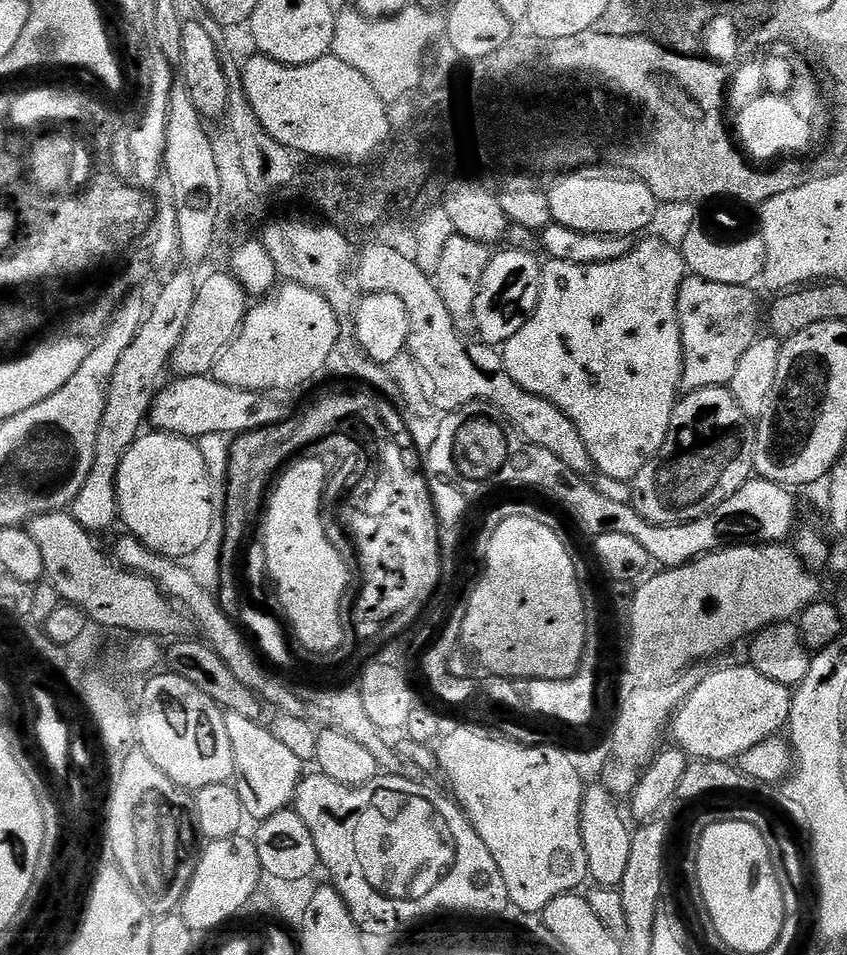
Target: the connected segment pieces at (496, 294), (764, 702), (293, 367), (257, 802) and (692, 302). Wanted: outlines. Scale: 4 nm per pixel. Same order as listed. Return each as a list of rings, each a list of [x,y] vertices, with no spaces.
[[[528,250],[503,251],[497,251],[486,266],[476,299],[476,332],[483,343],[493,346],[503,346],[518,334],[518,330],[522,330],[524,323],[532,317],[540,297],[541,261],[536,261]]]
[[[741,662],[733,668],[720,668],[717,672],[709,671],[698,682],[698,686],[677,707],[672,717],[670,736],[673,736],[675,747],[687,752],[693,761],[721,760],[739,761],[746,750],[758,746],[758,742],[773,739],[776,732],[785,727],[792,709],[793,689],[782,682],[773,682],[766,674],[758,674],[747,663]]]
[[[281,283],[271,295],[249,307],[239,334],[218,358],[214,377],[244,391],[284,394],[287,388],[314,379],[327,366],[340,340],[340,323],[341,317],[320,292]]]
[[[227,711],[224,712],[224,721],[230,746],[234,750],[234,783],[245,813],[259,822],[285,811],[296,799],[296,788],[302,779],[301,760],[294,758],[293,752],[283,742],[278,742],[271,727]]]
[[[693,275],[682,282],[676,313],[684,347],[684,376],[680,386],[685,393],[731,385],[742,354],[750,350],[762,332],[762,312],[760,316],[760,304],[752,291],[746,284],[726,286]]]

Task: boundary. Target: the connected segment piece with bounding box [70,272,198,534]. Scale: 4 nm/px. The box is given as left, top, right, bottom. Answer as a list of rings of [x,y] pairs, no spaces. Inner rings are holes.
[[[180,272],[174,275],[160,294],[157,293],[148,319],[141,326],[134,342],[130,344],[124,351],[122,358],[119,359],[116,372],[109,384],[107,406],[99,426],[98,442],[95,443],[94,465],[91,466],[85,485],[82,486],[82,490],[79,491],[70,506],[70,511],[75,520],[93,534],[99,534],[99,532],[112,527],[114,522],[117,523],[119,519],[116,488],[117,472],[120,469],[122,458],[139,437],[142,430],[140,428],[142,424],[145,425],[149,417],[153,400],[165,383],[163,380],[165,374],[168,374],[172,355],[176,352],[178,342],[181,341],[182,334],[185,333],[185,328],[189,324],[190,314],[193,312],[194,302],[196,301],[197,289],[196,278],[193,278],[190,273]]]

